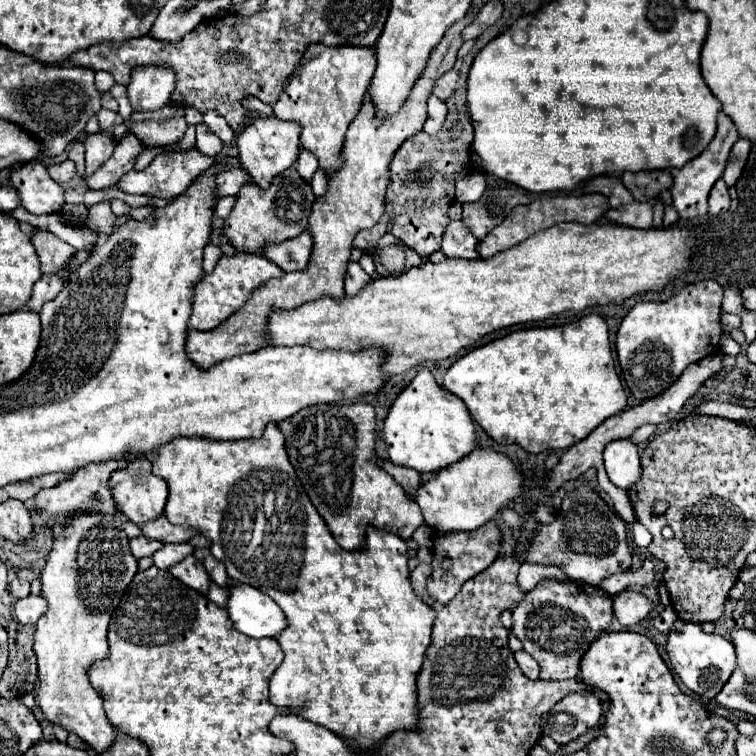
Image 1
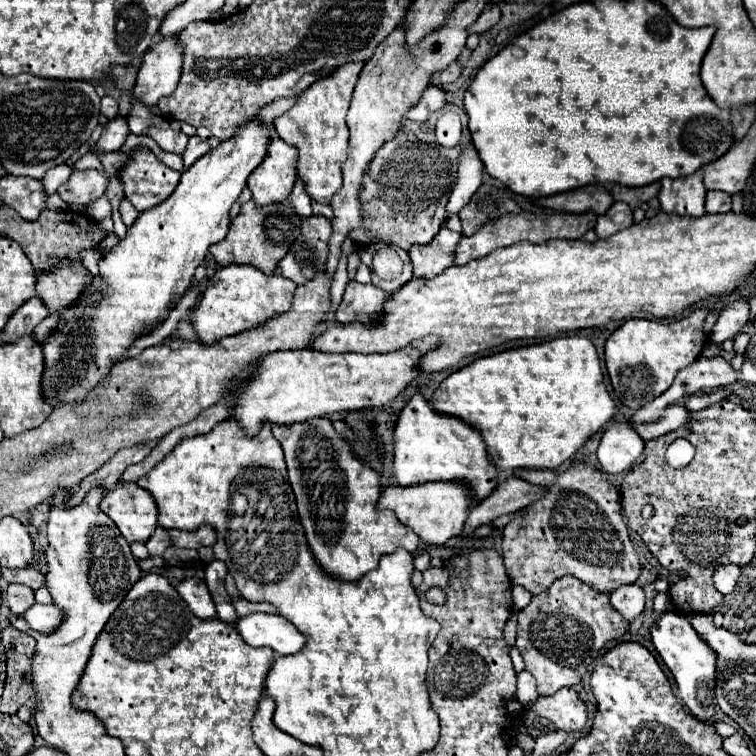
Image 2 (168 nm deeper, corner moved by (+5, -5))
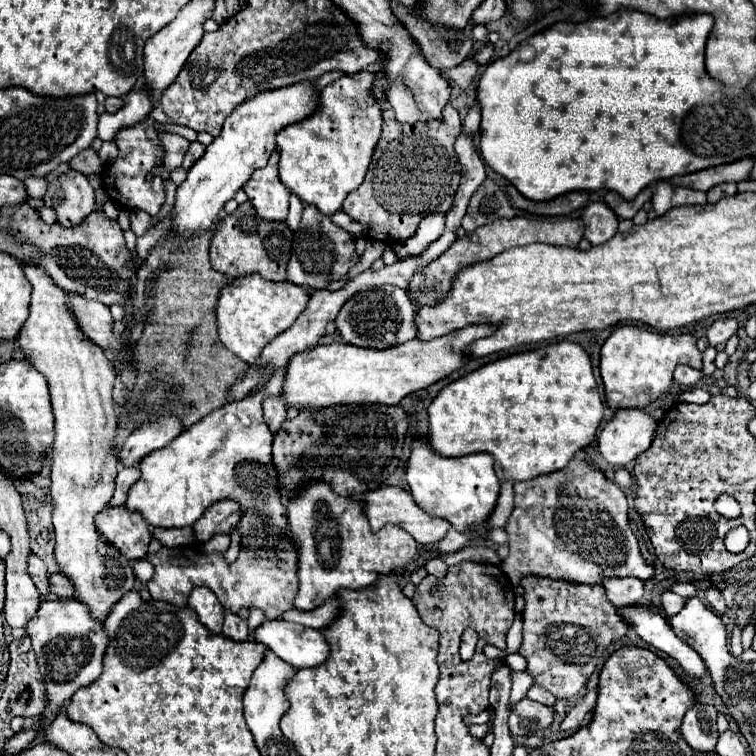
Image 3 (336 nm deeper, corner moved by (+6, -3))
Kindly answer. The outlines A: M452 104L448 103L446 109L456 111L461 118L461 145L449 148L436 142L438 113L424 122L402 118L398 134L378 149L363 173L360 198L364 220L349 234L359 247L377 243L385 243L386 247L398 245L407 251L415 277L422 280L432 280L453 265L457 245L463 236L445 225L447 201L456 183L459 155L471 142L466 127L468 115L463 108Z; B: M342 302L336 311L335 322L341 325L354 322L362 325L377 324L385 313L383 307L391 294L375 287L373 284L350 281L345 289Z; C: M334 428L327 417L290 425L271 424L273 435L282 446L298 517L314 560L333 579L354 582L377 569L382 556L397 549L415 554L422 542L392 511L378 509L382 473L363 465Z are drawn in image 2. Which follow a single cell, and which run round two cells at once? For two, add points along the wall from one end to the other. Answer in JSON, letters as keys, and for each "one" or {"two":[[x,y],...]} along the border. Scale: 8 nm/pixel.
{"A":{"two":[[444,223],[431,240],[424,244],[414,244],[407,252]]},"B":"one","C":"one"}

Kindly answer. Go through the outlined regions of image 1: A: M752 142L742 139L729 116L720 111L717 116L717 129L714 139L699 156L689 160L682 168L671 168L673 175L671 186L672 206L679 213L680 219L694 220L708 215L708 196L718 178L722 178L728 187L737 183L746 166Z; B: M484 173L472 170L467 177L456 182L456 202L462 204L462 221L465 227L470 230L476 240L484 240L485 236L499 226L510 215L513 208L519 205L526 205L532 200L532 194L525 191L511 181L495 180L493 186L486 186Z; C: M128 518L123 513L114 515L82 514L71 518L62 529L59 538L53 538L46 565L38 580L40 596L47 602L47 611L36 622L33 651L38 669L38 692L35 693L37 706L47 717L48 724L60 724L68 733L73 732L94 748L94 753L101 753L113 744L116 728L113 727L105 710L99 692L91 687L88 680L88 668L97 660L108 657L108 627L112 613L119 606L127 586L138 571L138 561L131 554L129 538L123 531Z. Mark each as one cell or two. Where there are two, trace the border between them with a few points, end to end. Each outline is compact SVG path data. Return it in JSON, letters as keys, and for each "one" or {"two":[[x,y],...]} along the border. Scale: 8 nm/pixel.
{"A":{"two":[[739,137],[730,148],[721,174],[722,177]]},"B":{"two":[[486,186],[479,198],[462,204]]},"C":"one"}

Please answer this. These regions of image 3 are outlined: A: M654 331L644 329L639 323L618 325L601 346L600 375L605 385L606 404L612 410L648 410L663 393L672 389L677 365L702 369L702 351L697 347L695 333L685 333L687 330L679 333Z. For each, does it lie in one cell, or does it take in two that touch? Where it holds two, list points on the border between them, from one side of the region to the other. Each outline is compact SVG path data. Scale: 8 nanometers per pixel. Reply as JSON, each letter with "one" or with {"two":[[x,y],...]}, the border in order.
{"A":"one"}

